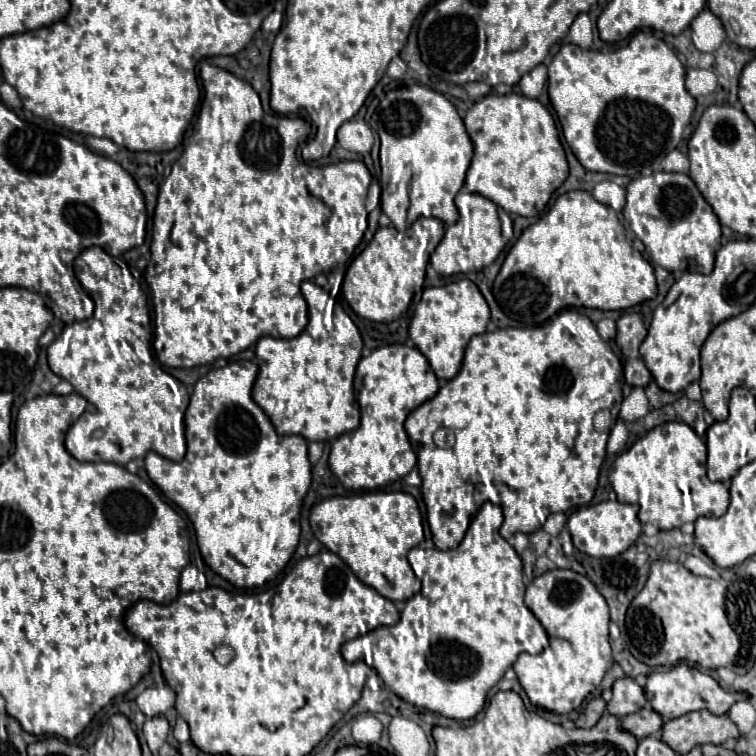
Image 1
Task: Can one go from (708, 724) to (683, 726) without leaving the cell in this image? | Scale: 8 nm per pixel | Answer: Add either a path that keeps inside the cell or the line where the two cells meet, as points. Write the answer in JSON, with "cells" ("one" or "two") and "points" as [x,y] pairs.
{"cells":"one","points":[[696,728]]}

